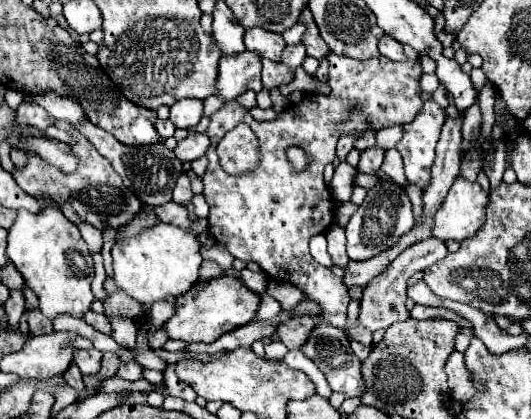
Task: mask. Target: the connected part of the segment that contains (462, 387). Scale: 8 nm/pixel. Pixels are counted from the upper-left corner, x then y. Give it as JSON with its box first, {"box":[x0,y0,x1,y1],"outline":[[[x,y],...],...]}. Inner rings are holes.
{"box":[446,351,476,403],"outline":[[[454,351],[446,361],[446,375],[448,375],[448,387],[452,391],[452,397],[458,403],[466,403],[474,397],[476,385],[472,381],[470,369],[464,363],[464,355]]]}

